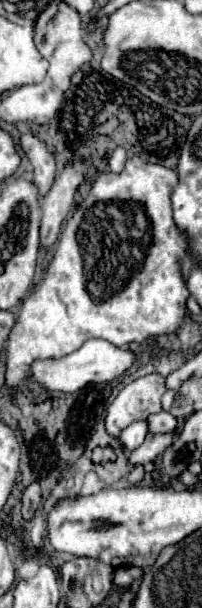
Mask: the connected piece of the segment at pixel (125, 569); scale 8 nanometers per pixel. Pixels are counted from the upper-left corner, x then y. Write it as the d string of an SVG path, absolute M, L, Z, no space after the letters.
M122 566L122 568L116 568L116 574L114 574L114 586L118 590L124 590L126 586L130 586L134 580L142 578L142 570L136 568L136 566Z

